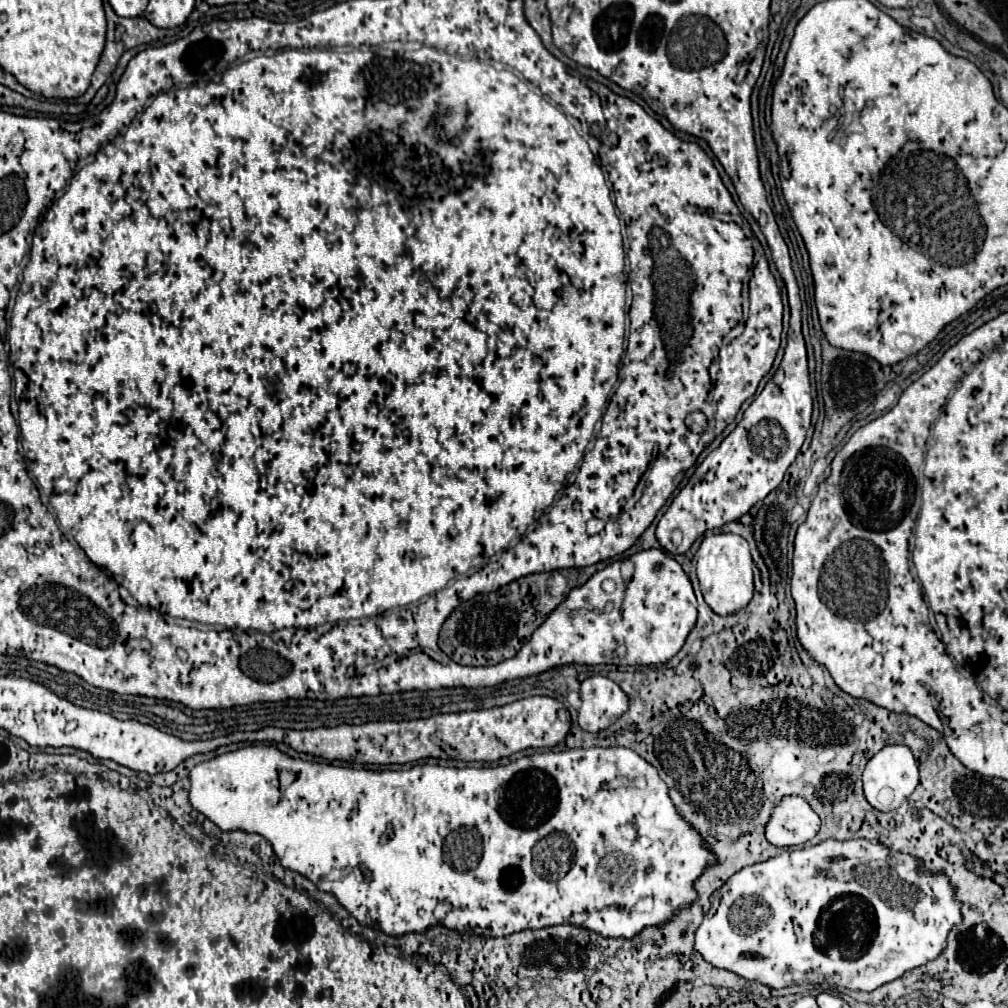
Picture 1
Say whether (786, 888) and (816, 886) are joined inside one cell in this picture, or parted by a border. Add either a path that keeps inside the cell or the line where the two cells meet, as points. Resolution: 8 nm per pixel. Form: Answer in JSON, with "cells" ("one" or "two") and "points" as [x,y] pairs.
{"cells":"one","points":[[801,895]]}

